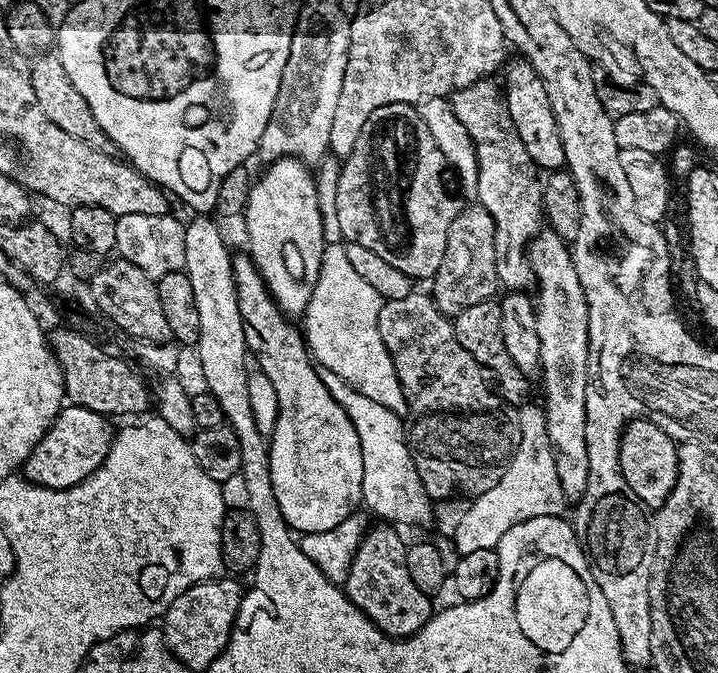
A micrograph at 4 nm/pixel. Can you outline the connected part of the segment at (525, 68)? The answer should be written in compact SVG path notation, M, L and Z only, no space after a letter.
M516 58L512 65L507 65L502 79L502 95L510 110L510 118L514 118L514 126L518 130L518 138L522 138L522 146L526 146L526 154L536 163L537 169L560 170L565 167L562 138L558 134L558 122L554 122L554 110L550 106L550 98L546 94L546 86L542 86L542 78L534 70L534 66L523 58Z

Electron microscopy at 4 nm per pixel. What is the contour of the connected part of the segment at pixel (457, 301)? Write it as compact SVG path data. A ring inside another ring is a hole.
M479 202L461 207L460 213L450 222L450 234L446 238L446 254L442 254L442 266L430 281L430 295L444 316L454 318L478 302L491 300L497 294L496 255L494 254L494 218Z

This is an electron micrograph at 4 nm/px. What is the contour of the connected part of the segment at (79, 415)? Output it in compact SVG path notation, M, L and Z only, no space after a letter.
M77 404L61 407L56 420L45 430L44 437L38 441L32 453L24 461L22 465L23 475L33 483L41 484L43 488L69 488L82 483L86 477L94 474L94 470L98 470L98 466L102 466L102 462L110 450L114 428L108 424L111 424L109 417L98 414L94 410L86 410Z

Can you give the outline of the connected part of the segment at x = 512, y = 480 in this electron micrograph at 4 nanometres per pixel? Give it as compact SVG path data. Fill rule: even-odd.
M525 403L519 409L522 438L506 474L502 474L502 478L498 478L498 483L490 486L490 490L469 503L472 505L461 514L456 529L450 533L450 539L460 556L474 550L498 547L502 534L506 534L510 526L518 526L518 522L526 522L526 518L559 516L565 511L566 497L558 482L556 459L552 453L544 408L539 403L532 403Z

